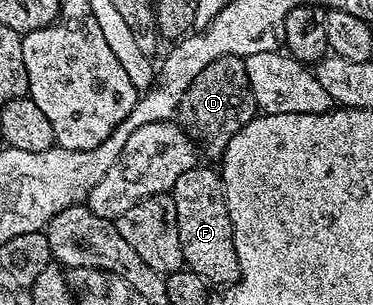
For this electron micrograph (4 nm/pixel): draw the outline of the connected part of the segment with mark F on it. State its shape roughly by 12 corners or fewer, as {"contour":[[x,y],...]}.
{"contour":[[216,168],[171,196],[185,265],[210,287],[241,278]]}

